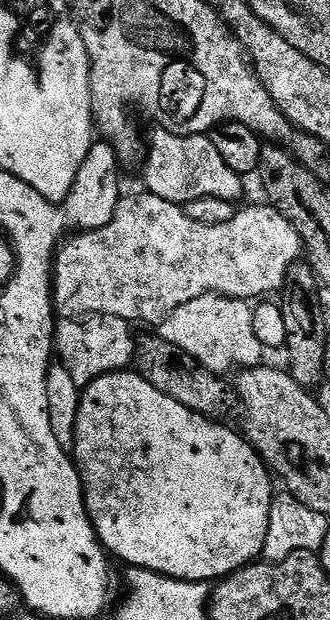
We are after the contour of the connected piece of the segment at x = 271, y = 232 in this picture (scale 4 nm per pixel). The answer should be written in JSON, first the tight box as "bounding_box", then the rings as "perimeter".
{"bounding_box":[52,192,302,324],"perimeter":[[[141,192],[141,194],[132,194],[129,198],[128,195],[121,197],[118,208],[114,212],[114,220],[110,220],[110,224],[106,224],[97,230],[86,230],[77,233],[75,236],[69,237],[61,245],[56,252],[54,263],[52,296],[57,315],[61,319],[105,314],[106,316],[118,316],[129,324],[137,324],[136,322],[159,324],[165,322],[178,308],[190,304],[190,300],[198,300],[207,294],[219,294],[221,298],[239,298],[241,300],[253,300],[252,298],[256,298],[255,300],[260,300],[265,296],[272,296],[275,290],[276,293],[283,291],[284,281],[290,272],[290,268],[294,263],[301,261],[301,258],[302,243],[298,232],[294,232],[290,220],[286,220],[286,216],[282,216],[282,212],[278,212],[270,205],[261,204],[261,206],[248,206],[245,210],[244,207],[237,209],[234,220],[226,220],[226,224],[214,224],[211,226],[210,224],[198,224],[195,220],[190,220],[190,216],[186,216],[183,206],[175,206],[172,202],[162,200],[158,196]]]}

